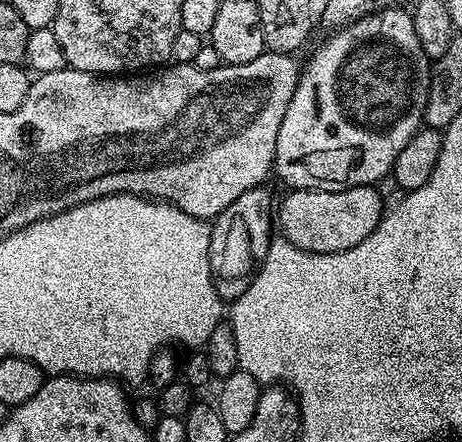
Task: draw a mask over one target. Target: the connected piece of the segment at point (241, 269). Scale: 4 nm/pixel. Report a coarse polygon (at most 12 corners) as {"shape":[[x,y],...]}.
{"shape":[[236,197],[210,228],[210,272],[238,299],[266,260],[276,199]]}

